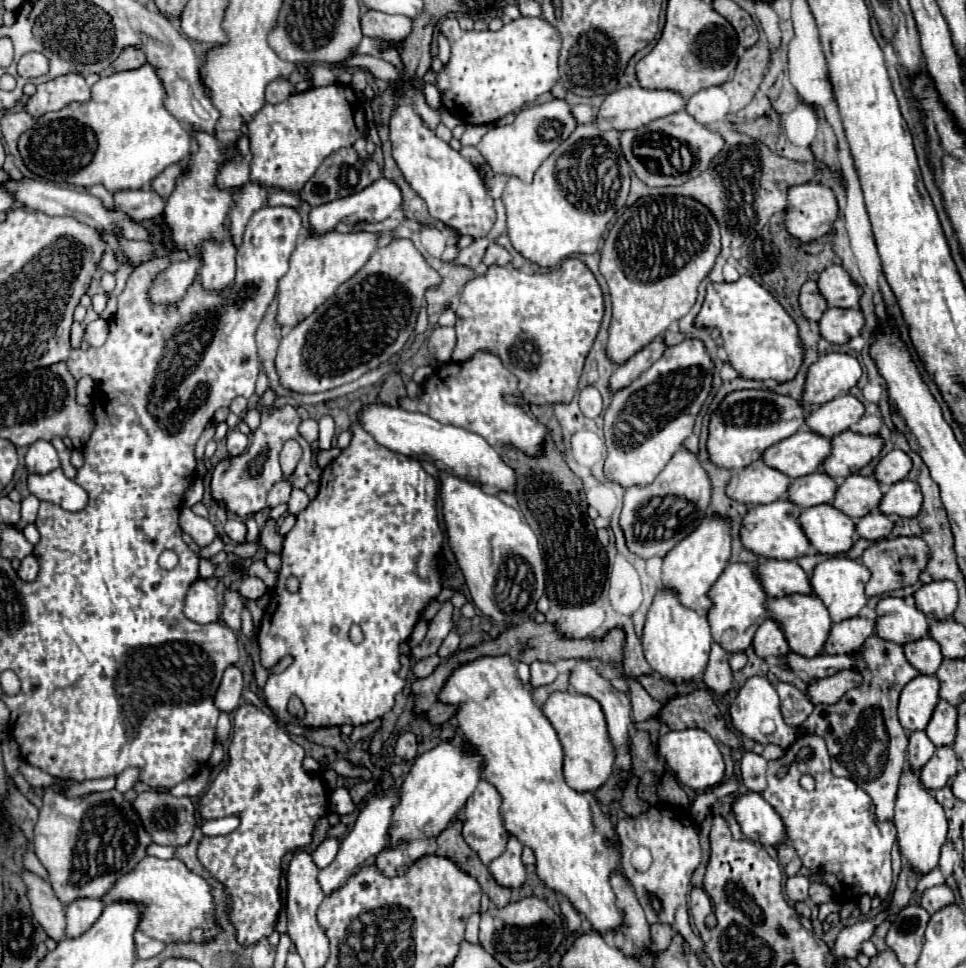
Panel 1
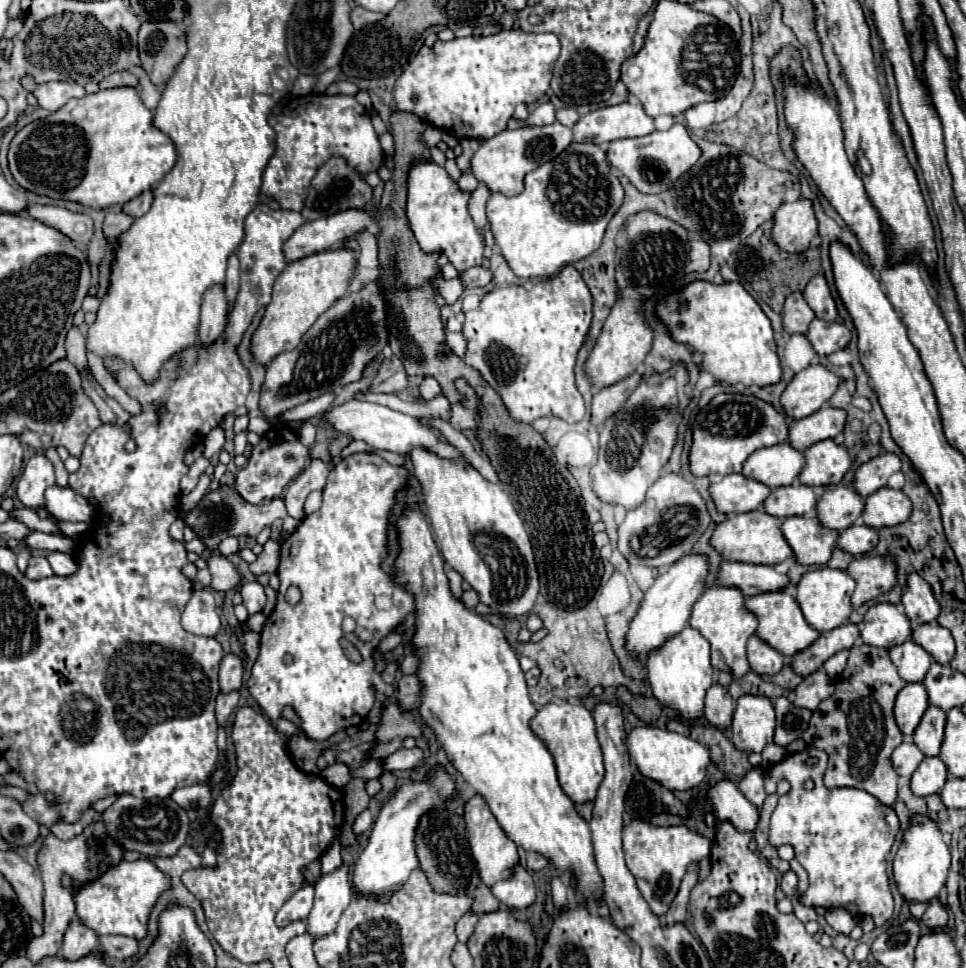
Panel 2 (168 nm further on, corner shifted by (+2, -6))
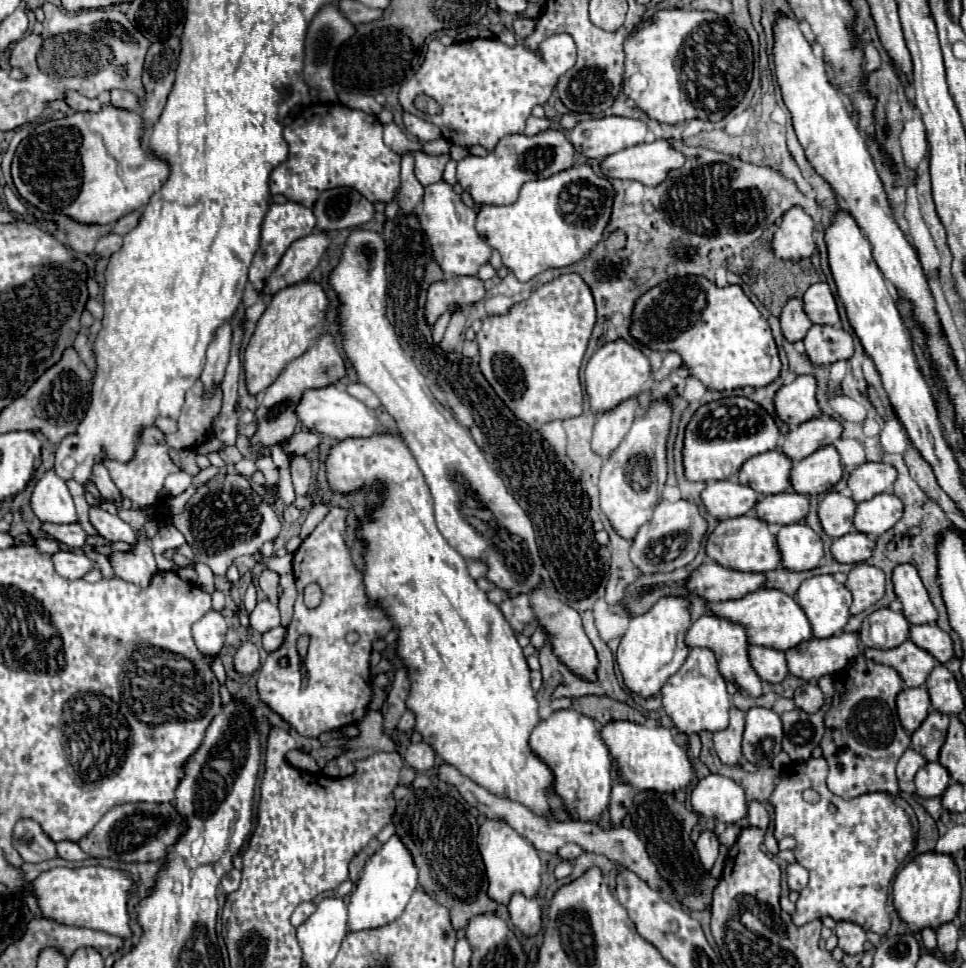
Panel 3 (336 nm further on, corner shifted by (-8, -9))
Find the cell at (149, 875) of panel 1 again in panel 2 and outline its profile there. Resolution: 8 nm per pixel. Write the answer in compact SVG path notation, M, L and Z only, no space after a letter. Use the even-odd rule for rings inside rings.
M140 858L134 862L120 862L114 868L108 868L108 872L98 878L96 882L84 886L76 894L76 918L96 930L96 934L122 934L136 940L142 940L148 936L148 920L150 912L156 906L156 900L172 888L172 878L162 872L154 862L148 858Z

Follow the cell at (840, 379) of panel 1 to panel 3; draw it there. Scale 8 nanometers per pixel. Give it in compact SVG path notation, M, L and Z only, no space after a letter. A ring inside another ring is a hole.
M800 375L792 383L782 385L774 395L774 409L782 423L788 427L802 425L820 415L816 403L816 379L812 375Z

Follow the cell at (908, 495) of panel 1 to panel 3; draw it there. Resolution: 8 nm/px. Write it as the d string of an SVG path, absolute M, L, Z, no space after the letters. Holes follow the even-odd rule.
M880 493L870 501L858 503L854 515L854 529L872 537L880 537L902 517L902 501L896 495Z

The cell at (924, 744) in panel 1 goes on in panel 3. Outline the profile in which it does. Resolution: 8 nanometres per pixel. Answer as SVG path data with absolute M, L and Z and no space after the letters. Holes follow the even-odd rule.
M906 749L904 755L898 759L898 767L896 767L896 775L898 775L898 781L912 781L916 771L926 765L926 759L916 753L914 749Z

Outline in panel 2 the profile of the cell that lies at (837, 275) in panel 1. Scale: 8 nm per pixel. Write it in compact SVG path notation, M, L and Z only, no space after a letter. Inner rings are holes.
M822 274L814 276L808 286L804 288L804 298L806 302L810 304L810 308L814 310L816 318L822 318L822 320L836 320L838 316L838 308L836 308L836 302L830 294L830 288L828 288L828 282Z

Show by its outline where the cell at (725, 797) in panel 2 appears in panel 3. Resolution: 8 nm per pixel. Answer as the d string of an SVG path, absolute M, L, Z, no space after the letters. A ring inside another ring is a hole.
M712 773L694 783L690 803L696 813L724 823L736 823L748 813L744 789L732 779Z

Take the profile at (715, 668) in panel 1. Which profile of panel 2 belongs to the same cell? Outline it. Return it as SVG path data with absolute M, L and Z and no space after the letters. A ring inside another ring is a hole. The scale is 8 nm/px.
M712 684L706 692L706 704L704 704L704 716L706 720L724 730L730 722L732 722L732 714L734 714L734 700L728 694L728 688L722 684Z

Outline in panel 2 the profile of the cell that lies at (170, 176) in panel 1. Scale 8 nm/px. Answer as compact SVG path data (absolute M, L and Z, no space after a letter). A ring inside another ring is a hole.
M146 190L146 192L142 192L140 196L136 196L134 200L126 202L126 204L122 206L122 210L128 212L128 214L132 214L134 218L140 218L140 216L144 216L144 214L150 210L152 198L154 198L154 192L152 192L152 190Z

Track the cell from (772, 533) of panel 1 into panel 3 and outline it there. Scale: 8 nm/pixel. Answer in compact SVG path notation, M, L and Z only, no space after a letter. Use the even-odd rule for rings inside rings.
M742 515L734 519L724 519L708 535L706 555L726 569L738 569L742 573L766 573L780 565L780 551L774 541L774 533L768 523L760 521L756 515Z

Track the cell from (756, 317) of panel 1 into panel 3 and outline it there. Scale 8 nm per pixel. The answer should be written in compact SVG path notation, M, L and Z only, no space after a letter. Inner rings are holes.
M678 277L674 281L662 281L642 293L630 315L630 335L656 351L674 351L682 357L682 365L688 373L700 379L710 391L732 391L740 387L764 387L772 383L780 375L780 357L772 337L772 331L754 303L744 295L740 285L716 287L706 277Z

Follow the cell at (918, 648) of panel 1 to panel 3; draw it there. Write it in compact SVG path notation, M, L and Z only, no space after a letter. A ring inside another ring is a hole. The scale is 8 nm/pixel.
M906 639L902 645L894 649L866 649L866 657L870 657L876 663L888 665L898 671L906 687L920 687L926 683L926 677L936 665L936 659L914 645L910 639Z

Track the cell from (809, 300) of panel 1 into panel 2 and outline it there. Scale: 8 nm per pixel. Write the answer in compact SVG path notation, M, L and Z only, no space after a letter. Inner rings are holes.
M792 292L786 298L786 304L784 304L784 328L786 328L786 332L806 334L808 326L814 318L816 316L814 316L812 308L808 306L808 302L804 300L802 292Z

